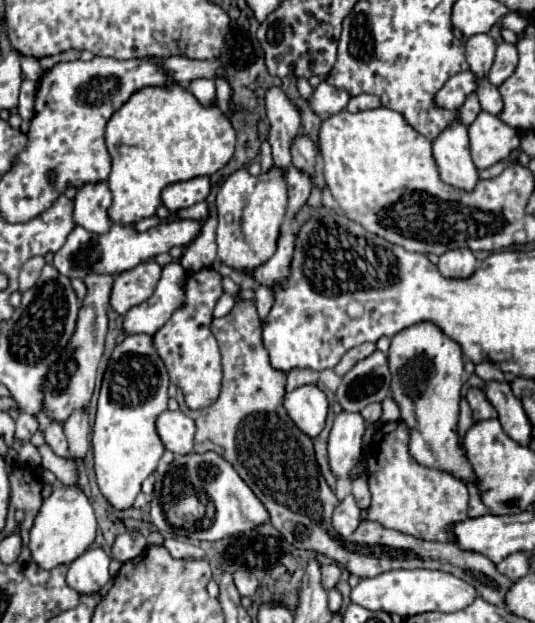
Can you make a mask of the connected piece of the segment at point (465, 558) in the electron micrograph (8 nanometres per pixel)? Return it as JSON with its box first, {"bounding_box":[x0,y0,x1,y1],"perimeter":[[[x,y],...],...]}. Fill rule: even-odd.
{"bounding_box":[176,301,512,605],"perimeter":[[[236,301],[228,315],[212,319],[210,331],[222,353],[224,377],[218,399],[204,409],[192,411],[184,405],[184,395],[180,391],[176,393],[182,413],[192,417],[198,429],[194,451],[222,453],[270,511],[272,525],[290,545],[326,555],[360,579],[376,577],[398,567],[448,571],[474,585],[484,601],[504,605],[504,597],[512,587],[512,581],[498,573],[496,565],[480,553],[460,551],[454,543],[416,539],[412,535],[386,529],[374,521],[362,521],[352,537],[342,539],[332,527],[332,511],[338,505],[338,499],[324,477],[320,477],[312,439],[294,425],[282,407],[286,373],[280,373],[270,365],[268,351],[262,345],[254,301]]]}

